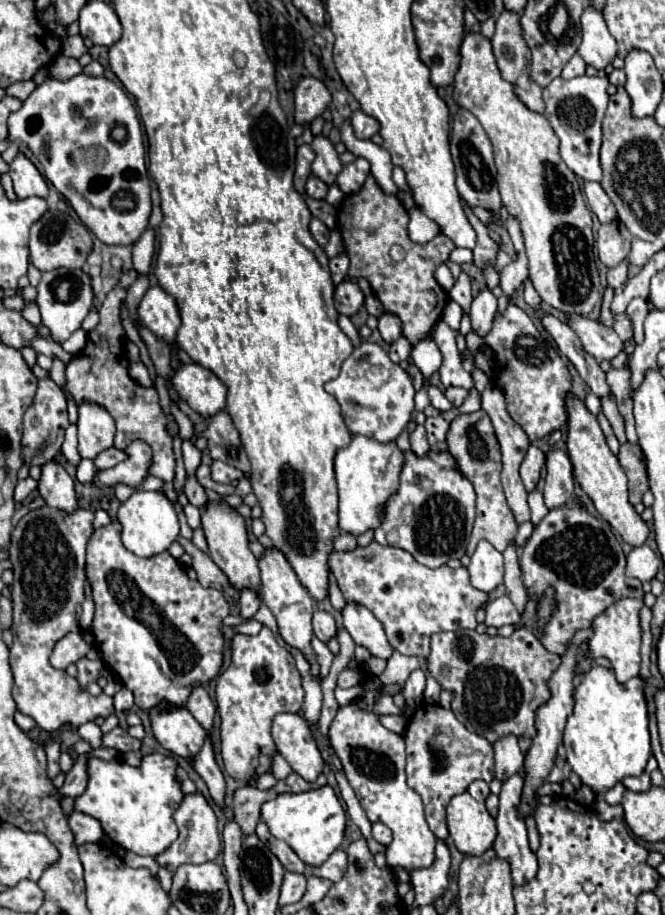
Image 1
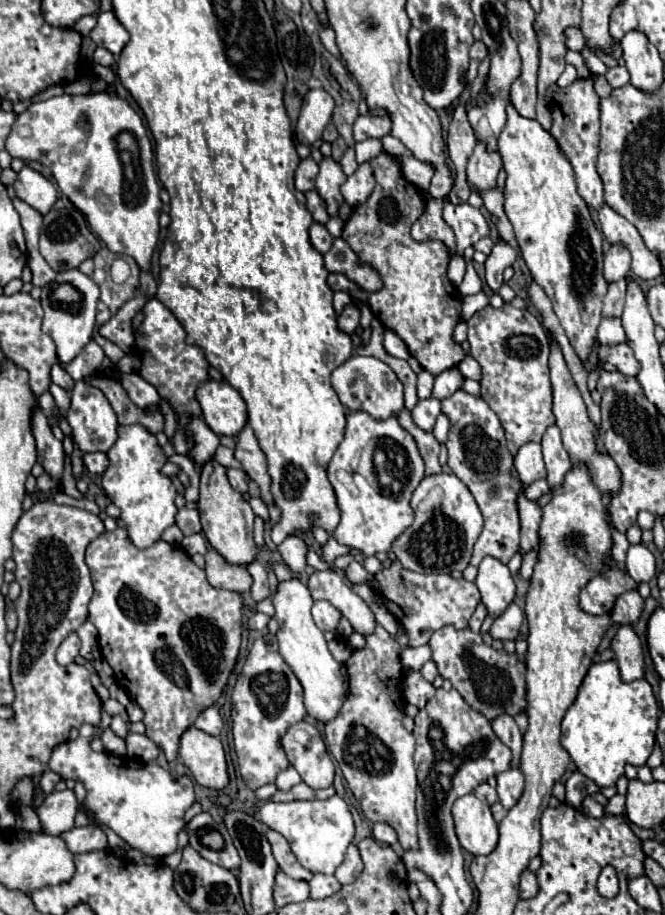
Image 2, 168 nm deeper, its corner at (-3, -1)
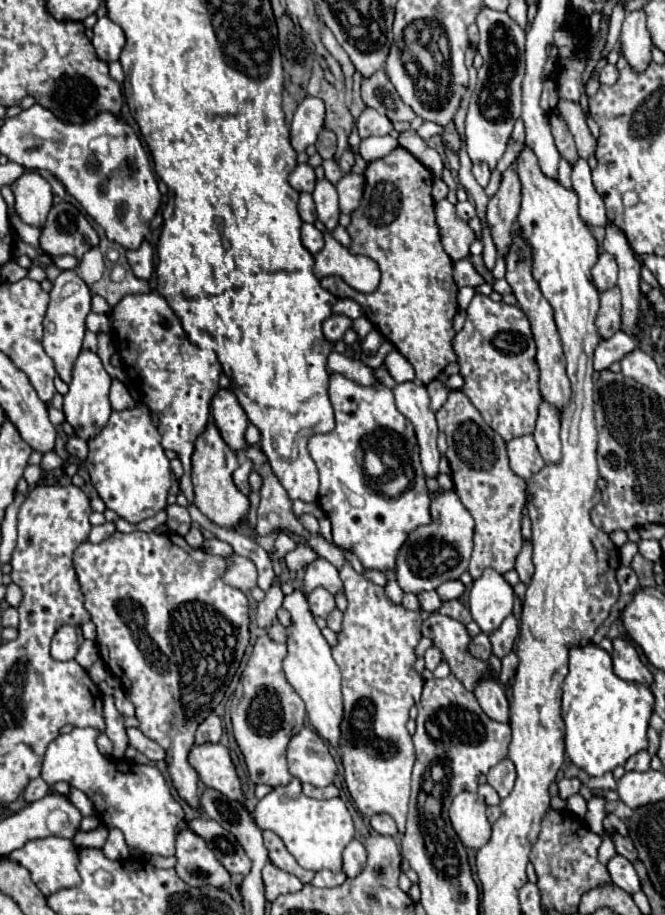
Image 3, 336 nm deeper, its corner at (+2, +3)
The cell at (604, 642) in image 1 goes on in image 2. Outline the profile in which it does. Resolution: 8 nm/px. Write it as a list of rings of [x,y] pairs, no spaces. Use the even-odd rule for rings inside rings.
[[[623,625],[617,631],[611,641],[611,649],[615,651],[615,661],[625,683],[643,677],[643,647],[631,625]]]

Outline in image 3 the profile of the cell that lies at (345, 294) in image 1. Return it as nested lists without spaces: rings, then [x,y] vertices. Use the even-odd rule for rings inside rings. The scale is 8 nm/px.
[[[330,315],[326,321],[324,321],[324,337],[332,343],[340,341],[344,331],[350,329],[352,325],[352,319],[346,317],[346,315]]]

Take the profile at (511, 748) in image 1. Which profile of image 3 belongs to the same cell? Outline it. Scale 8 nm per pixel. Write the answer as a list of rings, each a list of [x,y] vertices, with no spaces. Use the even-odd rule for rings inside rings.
[[[484,679],[482,683],[478,683],[478,687],[474,689],[474,695],[482,707],[482,711],[500,723],[508,723],[510,721],[510,707],[504,695],[504,689],[498,681],[494,679]]]

